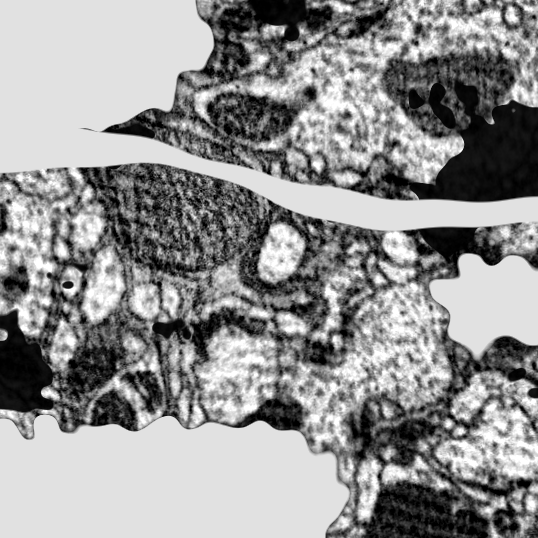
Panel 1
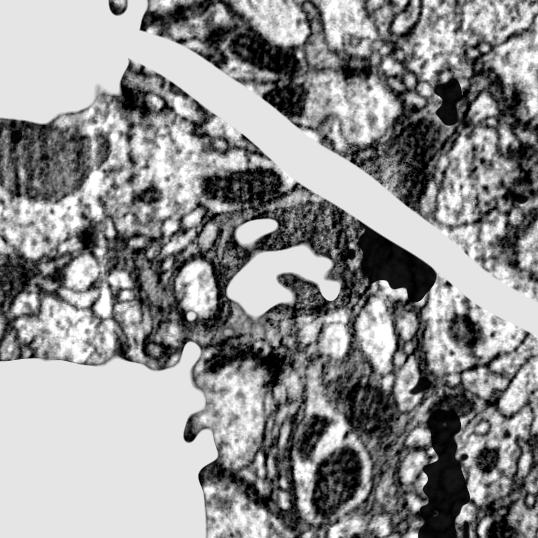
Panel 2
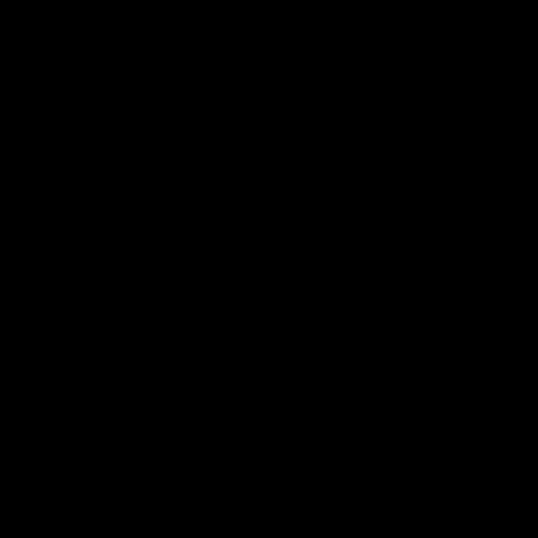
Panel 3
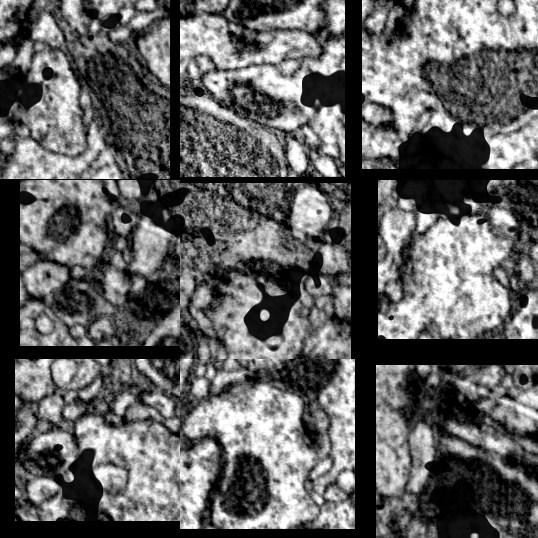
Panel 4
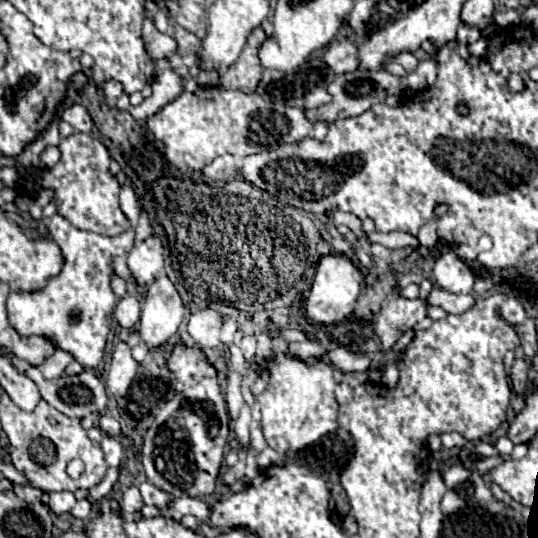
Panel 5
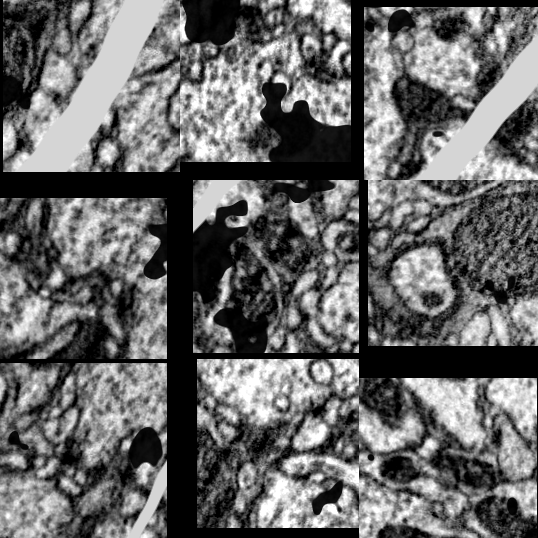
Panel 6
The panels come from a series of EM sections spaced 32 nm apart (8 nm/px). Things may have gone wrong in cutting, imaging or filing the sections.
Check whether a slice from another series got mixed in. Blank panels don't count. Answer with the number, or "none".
none

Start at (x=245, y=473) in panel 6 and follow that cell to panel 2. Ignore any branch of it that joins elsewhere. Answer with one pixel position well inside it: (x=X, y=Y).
(x=27, y=304)

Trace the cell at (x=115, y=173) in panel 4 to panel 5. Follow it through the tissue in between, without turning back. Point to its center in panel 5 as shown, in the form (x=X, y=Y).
(x=144, y=261)

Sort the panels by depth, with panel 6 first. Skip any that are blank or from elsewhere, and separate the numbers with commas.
6, 5, 1, 2, 4

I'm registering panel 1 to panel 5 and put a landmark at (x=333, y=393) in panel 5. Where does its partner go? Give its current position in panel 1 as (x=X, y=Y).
(x=276, y=359)

